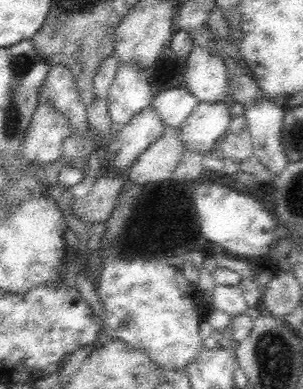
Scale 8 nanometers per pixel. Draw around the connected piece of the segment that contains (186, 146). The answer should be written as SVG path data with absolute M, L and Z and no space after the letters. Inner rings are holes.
M223 102L198 103L178 128L184 152L208 154L226 131L233 111Z

